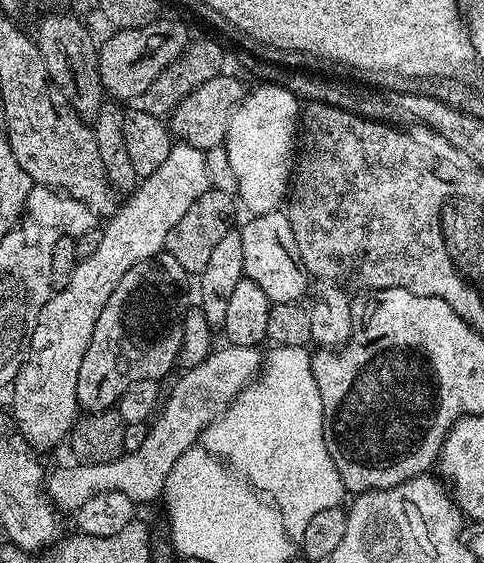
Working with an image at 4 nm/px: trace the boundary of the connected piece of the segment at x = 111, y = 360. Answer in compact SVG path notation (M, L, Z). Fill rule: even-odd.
M164 251L131 267L131 271L119 279L119 287L111 291L111 299L107 299L103 311L99 311L87 355L83 355L83 363L79 366L77 404L85 413L101 413L105 409L114 408L131 383L139 383L139 379L160 382L161 377L172 371L173 365L175 369L183 347L183 323L187 308L185 288L189 281L190 274L179 267L179 262L170 253Z

